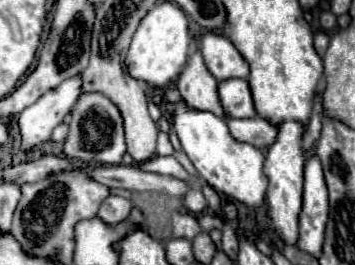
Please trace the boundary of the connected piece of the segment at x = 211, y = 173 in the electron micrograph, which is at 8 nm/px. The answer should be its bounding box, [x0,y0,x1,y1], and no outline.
[163,99,269,207]

